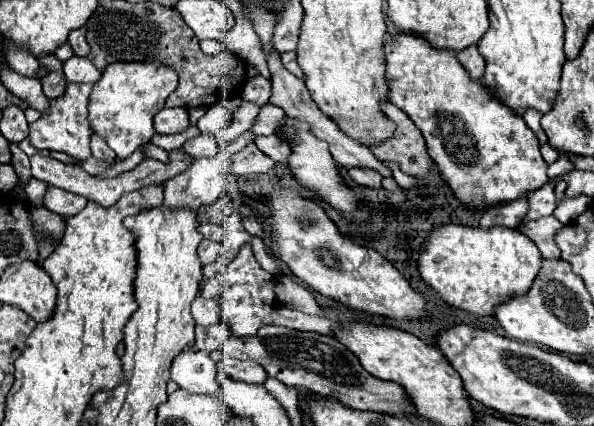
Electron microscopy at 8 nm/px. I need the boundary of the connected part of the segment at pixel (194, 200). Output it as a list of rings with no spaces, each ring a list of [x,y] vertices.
[[[244,132],[240,138],[236,138],[230,146],[222,148],[214,158],[200,158],[194,160],[182,174],[178,174],[172,180],[166,180],[164,184],[164,208],[186,208],[186,210],[198,210],[202,204],[212,204],[218,200],[224,192],[224,182],[230,170],[230,158],[238,150],[242,150],[248,142],[254,142],[254,136],[250,132]]]

